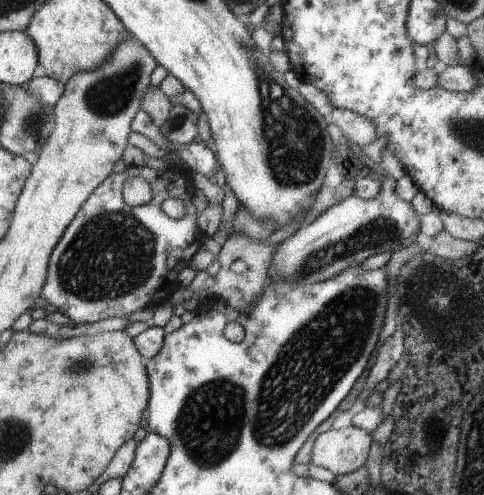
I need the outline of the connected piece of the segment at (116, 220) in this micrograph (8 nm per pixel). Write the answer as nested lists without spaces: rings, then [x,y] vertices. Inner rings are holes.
[[[175,163],[161,170],[130,165],[123,172],[110,173],[84,201],[50,253],[41,296],[76,324],[95,323],[112,317],[125,318],[139,308],[156,307],[166,302],[180,286],[179,272],[190,266],[192,256],[203,244],[202,232],[197,225],[197,210],[191,201],[195,188],[192,172],[188,168],[179,168]],[[140,176],[150,183],[153,197],[146,204],[131,207],[124,200],[124,182],[128,177]],[[170,197],[180,199],[186,205],[187,213],[180,220],[170,218],[162,210],[162,202]]]

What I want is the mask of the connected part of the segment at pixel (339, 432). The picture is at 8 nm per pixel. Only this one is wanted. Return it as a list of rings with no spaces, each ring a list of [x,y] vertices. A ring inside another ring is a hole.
[[[354,425],[327,430],[316,437],[310,462],[336,475],[354,472],[364,464],[372,440],[368,431]]]

